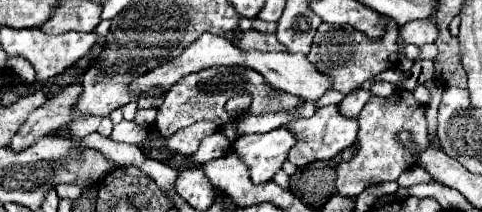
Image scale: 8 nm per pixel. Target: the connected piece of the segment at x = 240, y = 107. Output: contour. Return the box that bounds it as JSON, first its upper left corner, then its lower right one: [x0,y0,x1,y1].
[224,95,250,113]

